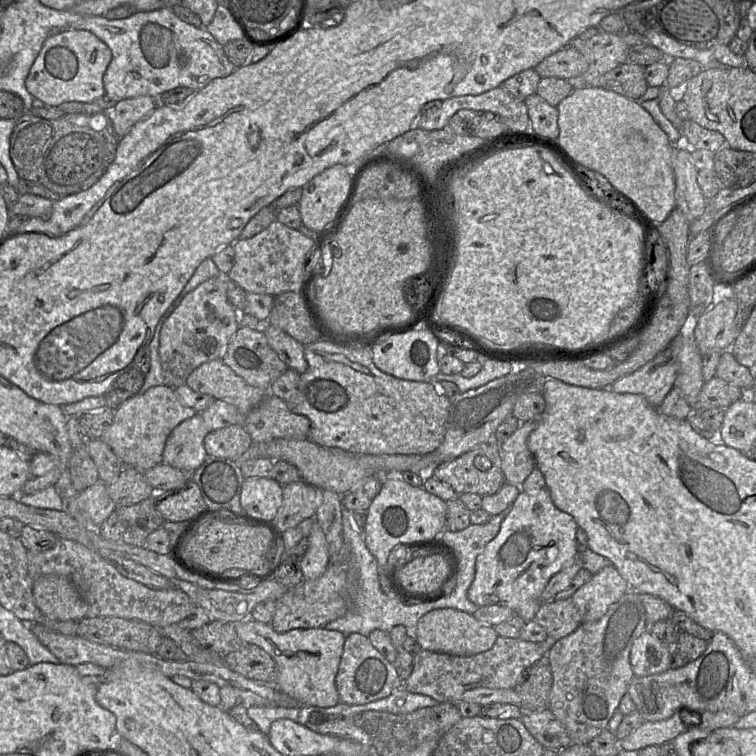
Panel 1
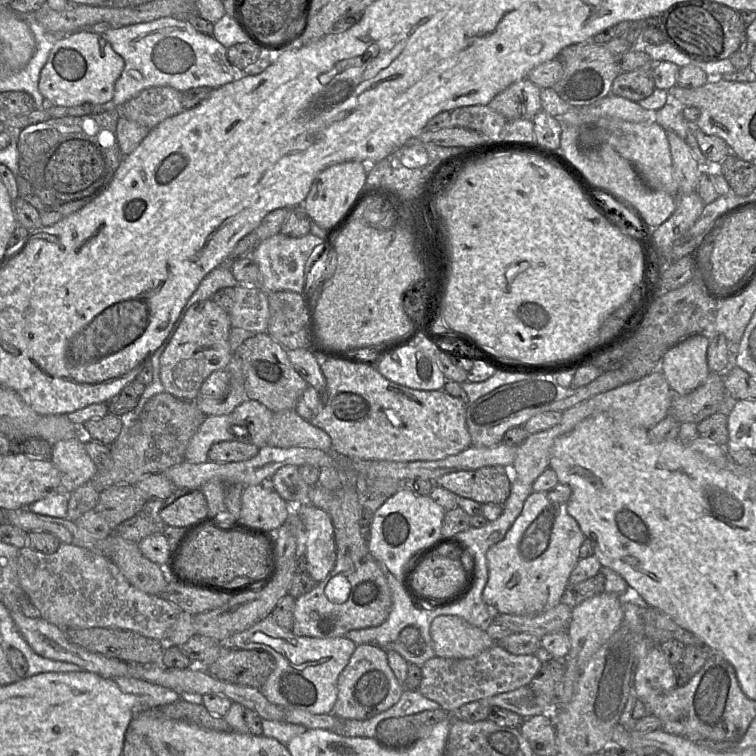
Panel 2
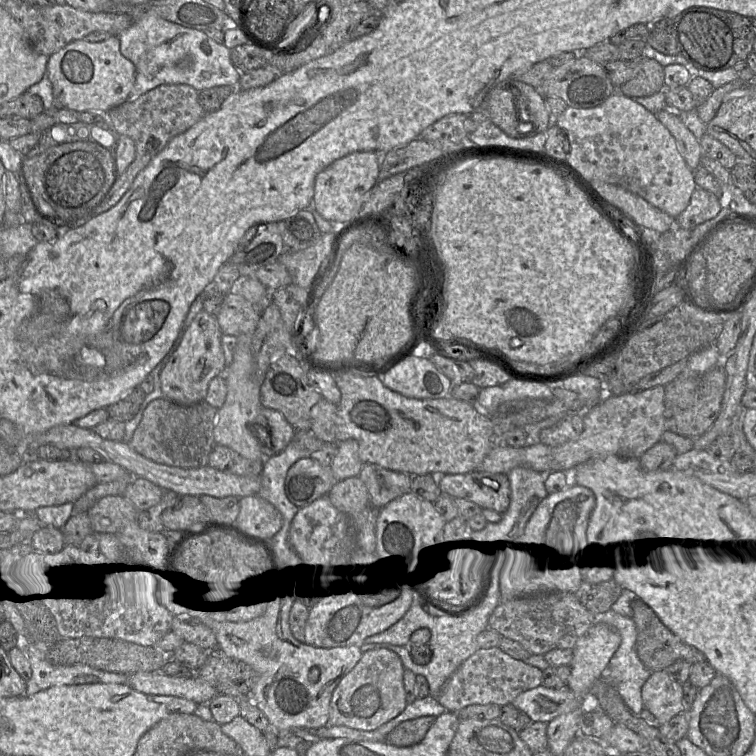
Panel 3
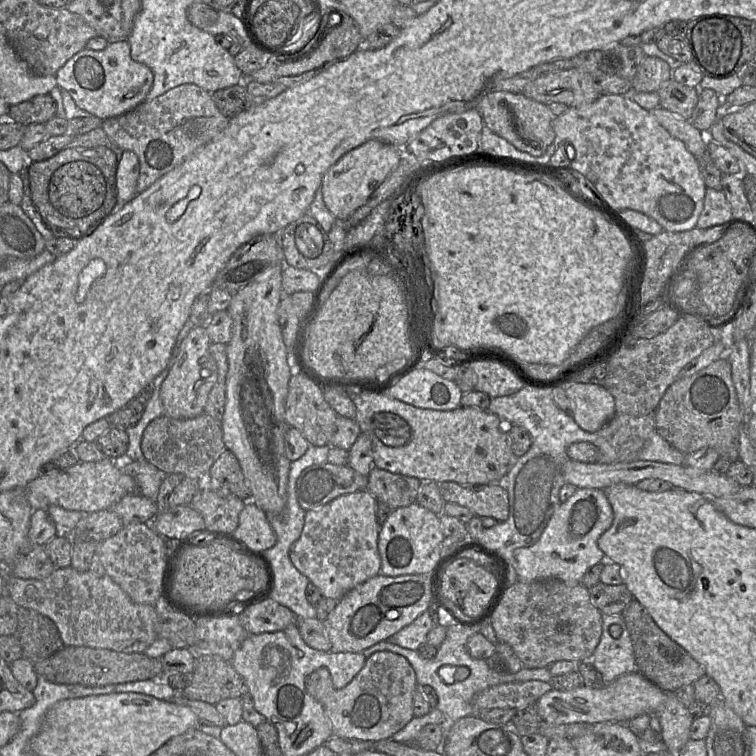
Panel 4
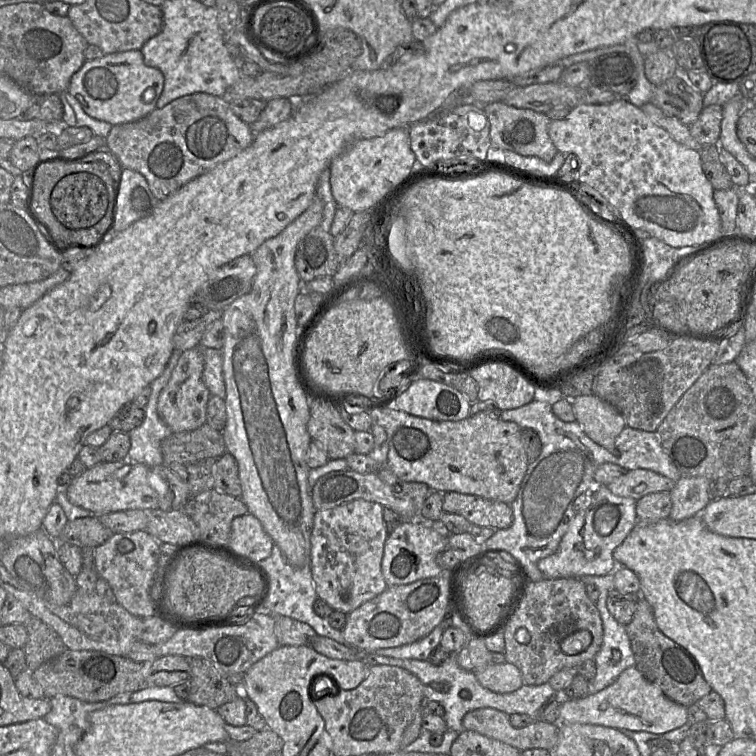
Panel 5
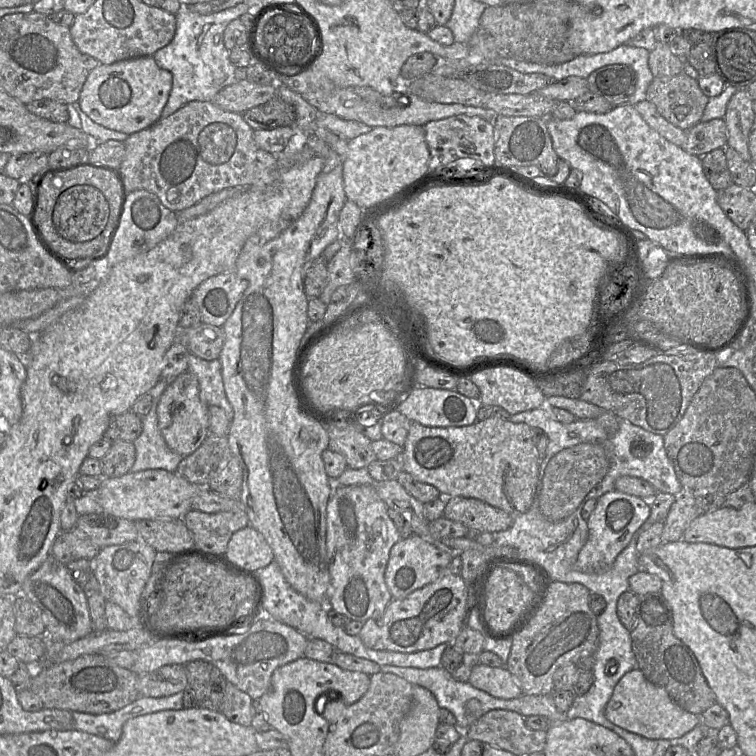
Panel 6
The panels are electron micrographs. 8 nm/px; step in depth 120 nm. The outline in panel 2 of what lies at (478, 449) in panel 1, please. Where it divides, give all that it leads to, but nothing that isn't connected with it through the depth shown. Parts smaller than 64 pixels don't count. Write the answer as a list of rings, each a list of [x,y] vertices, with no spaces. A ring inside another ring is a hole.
[[[485,466],[475,470],[447,473],[432,481],[457,496],[469,498],[481,504],[504,505],[510,494],[512,480],[510,468]]]

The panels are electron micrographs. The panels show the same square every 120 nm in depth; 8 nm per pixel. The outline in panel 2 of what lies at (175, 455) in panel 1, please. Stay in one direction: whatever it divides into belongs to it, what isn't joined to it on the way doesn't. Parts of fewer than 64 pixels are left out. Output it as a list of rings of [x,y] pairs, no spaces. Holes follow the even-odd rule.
[[[229,414],[206,416],[198,431],[189,441],[184,461],[192,464],[205,463],[208,461],[208,450],[213,444],[235,440],[235,436],[229,430],[229,425]]]

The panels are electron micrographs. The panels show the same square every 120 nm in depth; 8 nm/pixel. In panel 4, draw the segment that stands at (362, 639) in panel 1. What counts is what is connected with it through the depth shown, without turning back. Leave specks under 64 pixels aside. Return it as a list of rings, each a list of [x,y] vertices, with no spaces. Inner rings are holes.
[[[377,651],[366,659],[364,667],[344,688],[333,686],[327,668],[319,668],[306,678],[306,689],[324,708],[332,735],[344,739],[380,741],[392,739],[414,717],[413,696],[418,686],[416,673],[403,656]]]

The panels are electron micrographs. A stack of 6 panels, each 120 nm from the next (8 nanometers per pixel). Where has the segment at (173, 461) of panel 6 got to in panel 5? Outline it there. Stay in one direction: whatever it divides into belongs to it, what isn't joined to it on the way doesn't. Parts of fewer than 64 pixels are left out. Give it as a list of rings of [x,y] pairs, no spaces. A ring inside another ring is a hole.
[[[174,349],[163,373],[150,384],[151,396],[144,408],[144,421],[128,433],[131,442],[127,455],[129,463],[140,463],[150,468],[163,465],[161,442],[173,432],[160,418],[157,404],[182,353]]]

